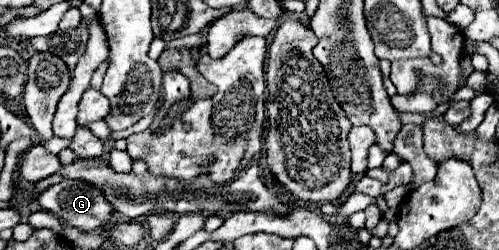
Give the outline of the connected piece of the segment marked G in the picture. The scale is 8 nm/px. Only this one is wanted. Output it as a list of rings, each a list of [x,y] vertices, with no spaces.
[[[64,179],[52,187],[48,187],[46,191],[40,193],[38,197],[42,209],[52,211],[56,217],[64,219],[68,225],[78,227],[80,231],[94,231],[100,229],[108,223],[112,223],[114,219],[114,211],[112,205],[106,201],[104,193],[100,193],[100,189],[96,189],[92,183],[88,181],[78,181],[78,179]]]

